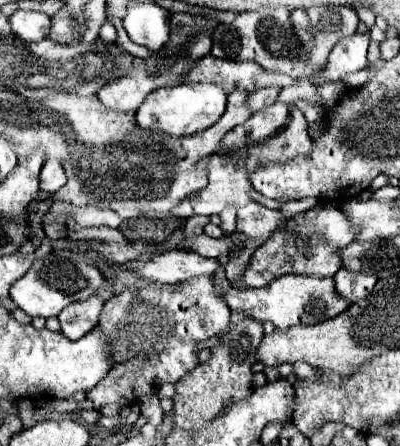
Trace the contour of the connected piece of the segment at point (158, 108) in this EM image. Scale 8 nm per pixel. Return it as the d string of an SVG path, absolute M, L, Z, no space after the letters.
M179 84L151 92L151 96L139 106L135 118L141 128L169 136L189 136L213 126L223 116L225 104L227 94L217 84Z

